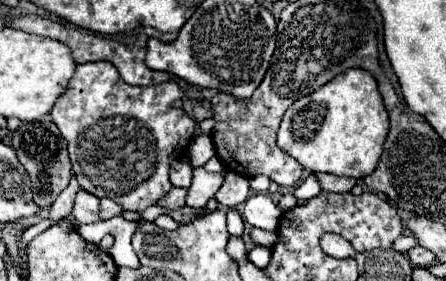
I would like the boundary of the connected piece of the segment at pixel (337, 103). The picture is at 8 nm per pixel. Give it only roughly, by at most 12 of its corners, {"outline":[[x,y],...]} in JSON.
{"outline":[[350,68],[286,110],[278,148],[312,172],[364,178],[388,112]]}

